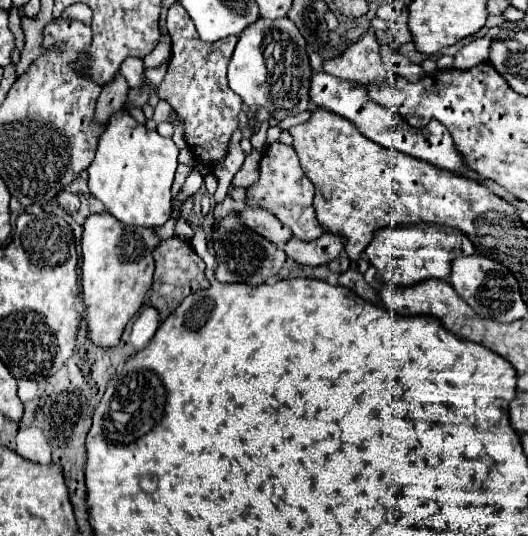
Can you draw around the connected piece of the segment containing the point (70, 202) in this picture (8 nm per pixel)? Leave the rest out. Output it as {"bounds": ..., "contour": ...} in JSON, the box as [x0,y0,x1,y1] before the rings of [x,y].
{"bounds":[58,191,80,213],"contour":[[[60,191],[58,193],[58,205],[68,213],[78,211],[80,209],[80,197],[74,193],[68,193],[68,191]]]}

